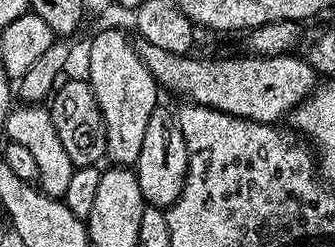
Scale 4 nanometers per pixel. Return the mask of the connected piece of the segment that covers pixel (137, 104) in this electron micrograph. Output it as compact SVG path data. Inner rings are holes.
M119 28L97 33L87 48L85 79L91 85L105 122L106 159L115 166L134 165L141 154L145 129L149 127L149 114L153 114L160 103L161 89L153 74L149 74L149 66L141 62L132 37L127 37Z

